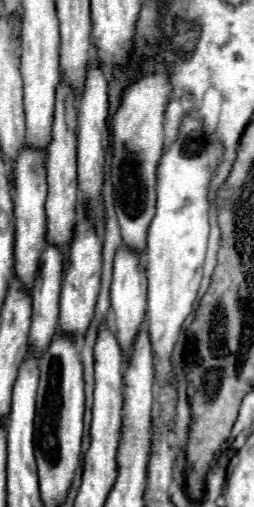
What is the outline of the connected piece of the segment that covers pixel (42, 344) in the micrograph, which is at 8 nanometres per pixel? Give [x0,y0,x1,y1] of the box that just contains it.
[29,244,65,354]

